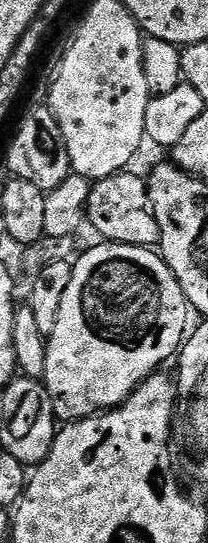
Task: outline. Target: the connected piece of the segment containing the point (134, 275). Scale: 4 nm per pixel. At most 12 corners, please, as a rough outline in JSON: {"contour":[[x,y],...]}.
{"contour":[[157,250],[73,260],[44,384],[63,424],[119,407],[192,315]]}

